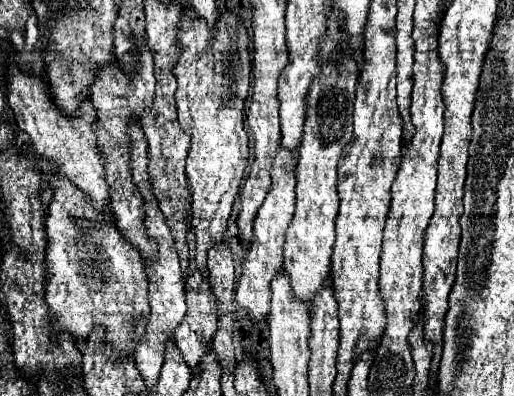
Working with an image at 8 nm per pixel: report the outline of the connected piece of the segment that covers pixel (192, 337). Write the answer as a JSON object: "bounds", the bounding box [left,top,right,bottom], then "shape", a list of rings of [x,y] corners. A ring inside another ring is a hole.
{"bounds":[173,231,217,371],"shape":[[[189,231],[189,235],[187,235],[187,247],[189,247],[189,271],[187,271],[187,279],[185,279],[187,313],[185,313],[181,325],[175,329],[173,339],[175,339],[177,347],[181,349],[185,363],[193,371],[197,371],[197,365],[199,365],[201,357],[207,353],[207,345],[209,345],[209,341],[211,341],[211,337],[217,329],[217,303],[215,303],[209,281],[201,275],[201,271],[197,269],[197,263],[195,263],[195,233],[193,231]]]}

